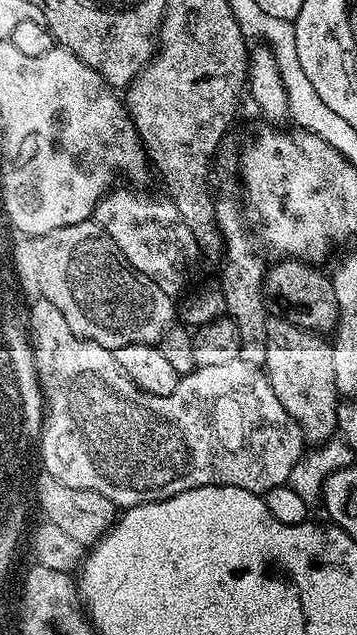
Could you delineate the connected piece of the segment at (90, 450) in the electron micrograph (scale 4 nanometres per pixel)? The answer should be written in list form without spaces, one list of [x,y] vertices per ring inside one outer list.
[[[36,299],[36,304],[31,308],[31,334],[29,341],[33,353],[33,367],[39,375],[39,388],[43,391],[43,396],[47,399],[45,406],[46,416],[63,414],[63,434],[73,436],[71,442],[75,442],[75,450],[69,450],[69,464],[59,466],[57,470],[49,470],[47,474],[52,475],[59,483],[65,486],[77,487],[78,490],[91,490],[103,494],[109,498],[120,509],[126,510],[136,508],[139,504],[152,504],[158,500],[168,500],[170,496],[176,496],[182,492],[188,492],[194,488],[204,488],[205,486],[237,486],[241,490],[249,490],[256,494],[266,494],[273,487],[281,487],[288,483],[291,471],[297,466],[299,460],[305,455],[305,441],[297,422],[289,418],[285,406],[281,406],[277,394],[273,394],[273,386],[269,382],[266,371],[258,364],[250,364],[244,360],[237,359],[223,366],[203,366],[196,367],[195,371],[180,379],[177,390],[168,396],[158,396],[142,392],[129,377],[119,370],[115,361],[114,351],[105,346],[101,346],[92,340],[80,340],[69,330],[65,318],[61,318],[61,312],[57,306],[53,306],[48,300]]]

